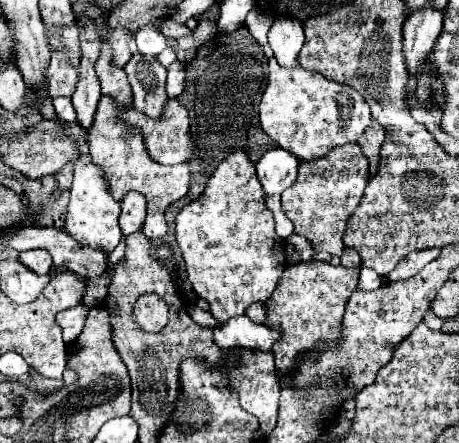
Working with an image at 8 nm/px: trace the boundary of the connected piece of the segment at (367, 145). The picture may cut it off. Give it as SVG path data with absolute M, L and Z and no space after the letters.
M375 120L369 124L369 128L357 140L357 144L363 148L363 154L369 158L371 176L379 170L379 148L381 148L383 142L385 142L385 130Z

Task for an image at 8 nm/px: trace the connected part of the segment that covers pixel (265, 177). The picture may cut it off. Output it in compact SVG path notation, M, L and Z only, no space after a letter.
M283 148L267 150L257 162L257 174L267 194L283 194L299 174L299 160Z

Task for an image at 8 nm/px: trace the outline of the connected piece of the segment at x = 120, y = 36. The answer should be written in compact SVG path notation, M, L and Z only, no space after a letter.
M113 28L109 34L111 40L111 48L113 48L113 62L119 66L125 66L127 60L131 58L129 52L129 40L135 36L135 32L131 28Z

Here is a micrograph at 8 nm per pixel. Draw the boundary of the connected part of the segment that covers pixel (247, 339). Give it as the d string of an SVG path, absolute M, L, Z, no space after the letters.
M235 316L225 324L213 326L215 344L221 350L229 348L259 348L271 350L279 342L279 330L251 322L247 316Z

